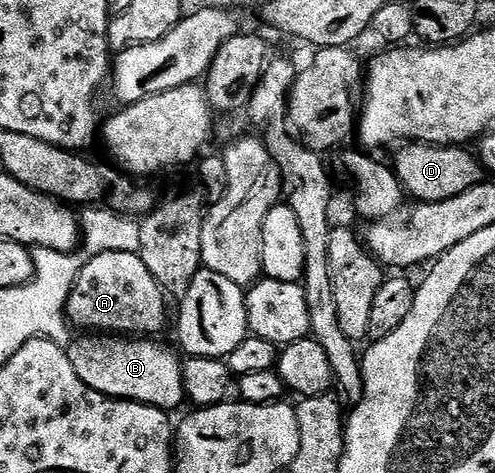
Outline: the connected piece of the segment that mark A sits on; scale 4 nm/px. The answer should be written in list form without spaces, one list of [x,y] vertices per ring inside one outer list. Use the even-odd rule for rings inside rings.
[[[103,253],[92,256],[79,273],[69,294],[67,319],[89,333],[156,335],[165,325],[159,319],[159,297],[160,287],[140,254]]]

